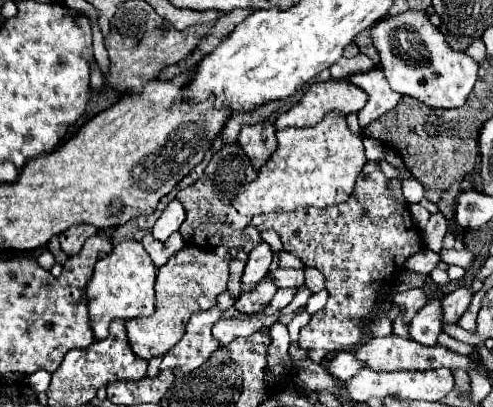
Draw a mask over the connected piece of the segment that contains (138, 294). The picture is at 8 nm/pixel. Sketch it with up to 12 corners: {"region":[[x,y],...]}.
{"region":[[140,241],[96,263],[88,311],[96,339],[112,319],[150,317],[156,267]]}

